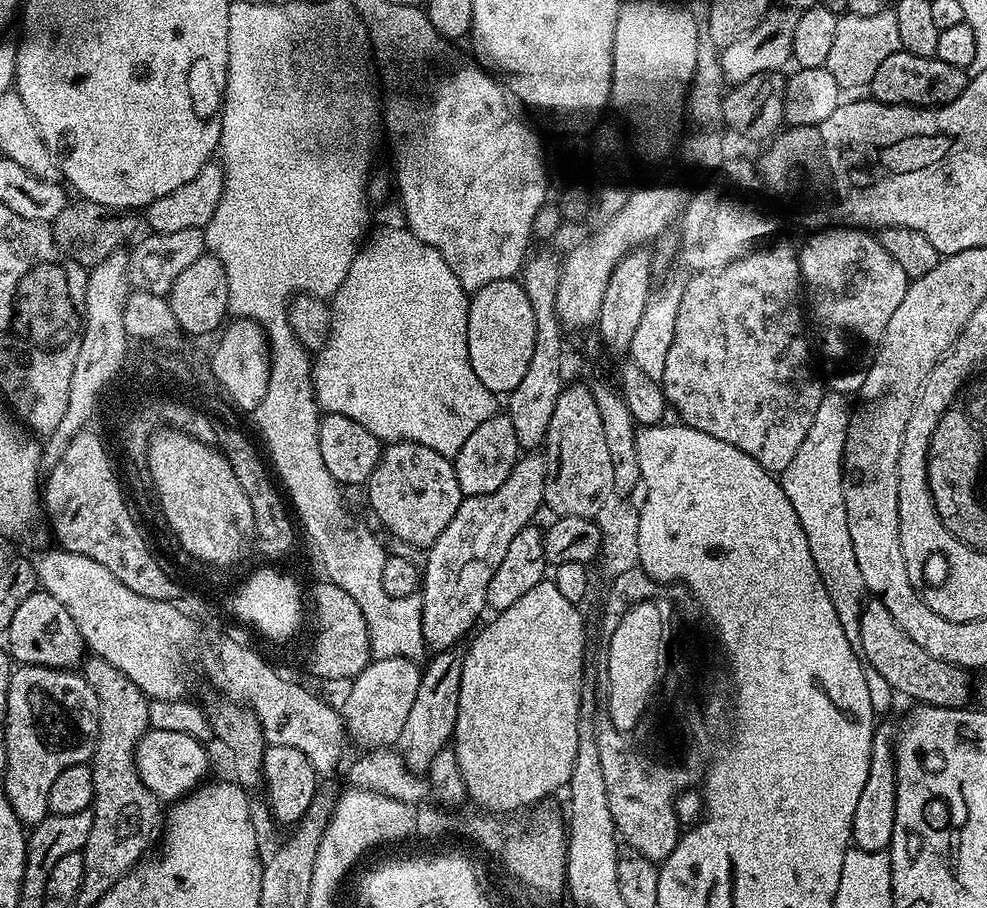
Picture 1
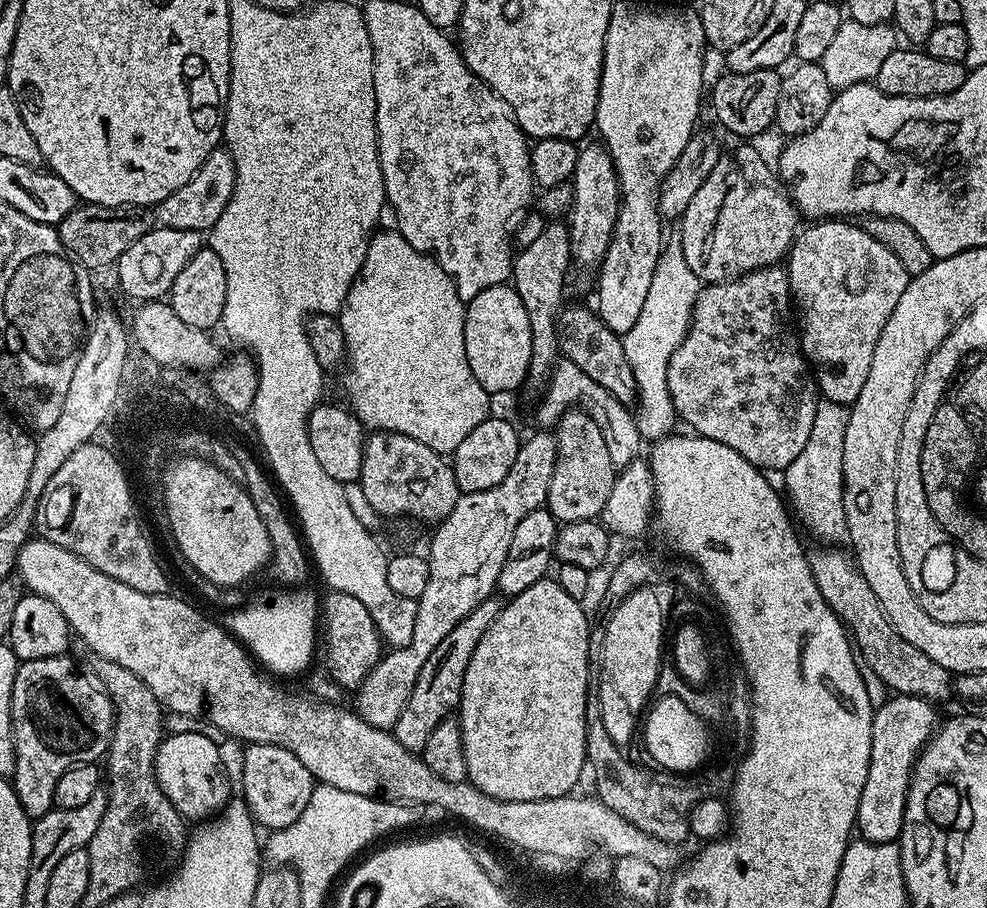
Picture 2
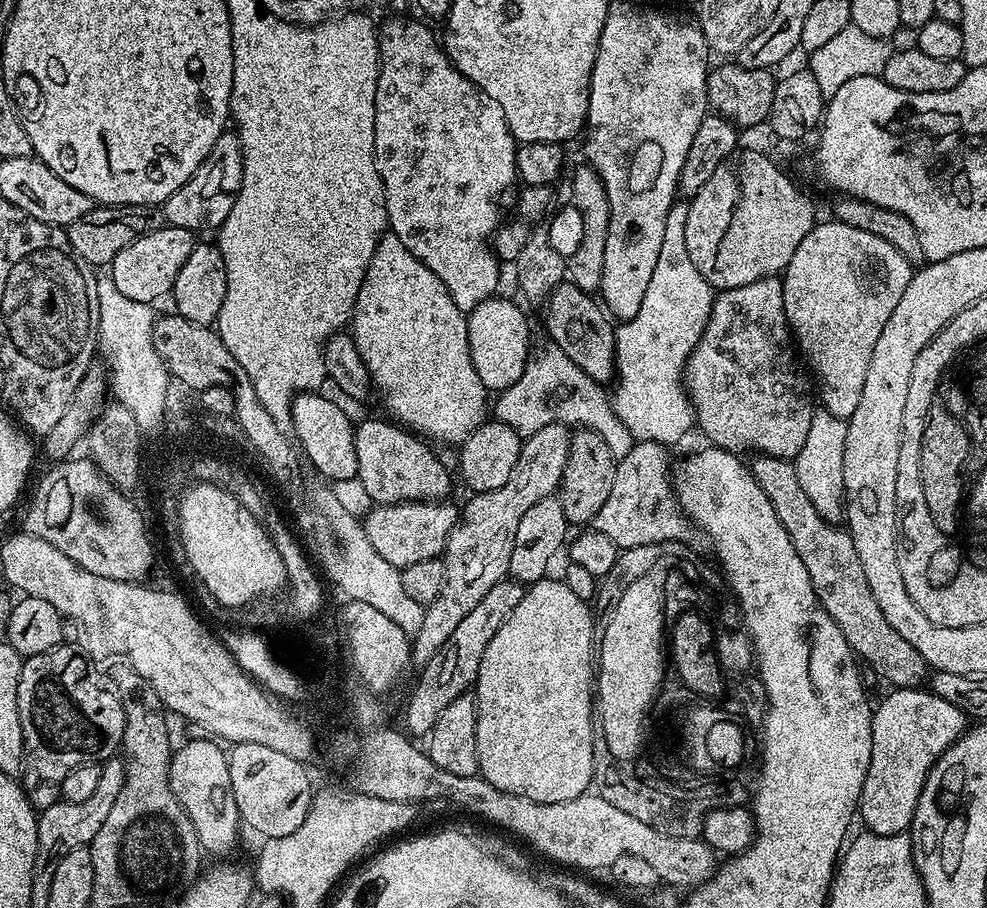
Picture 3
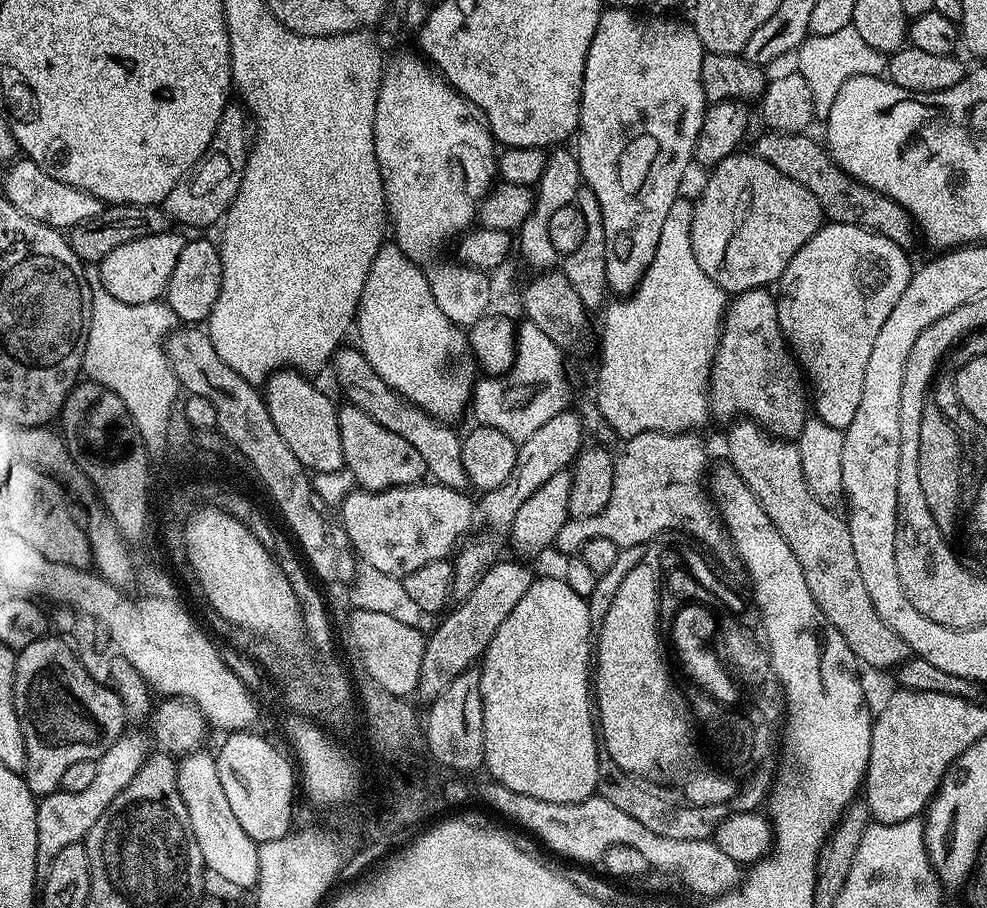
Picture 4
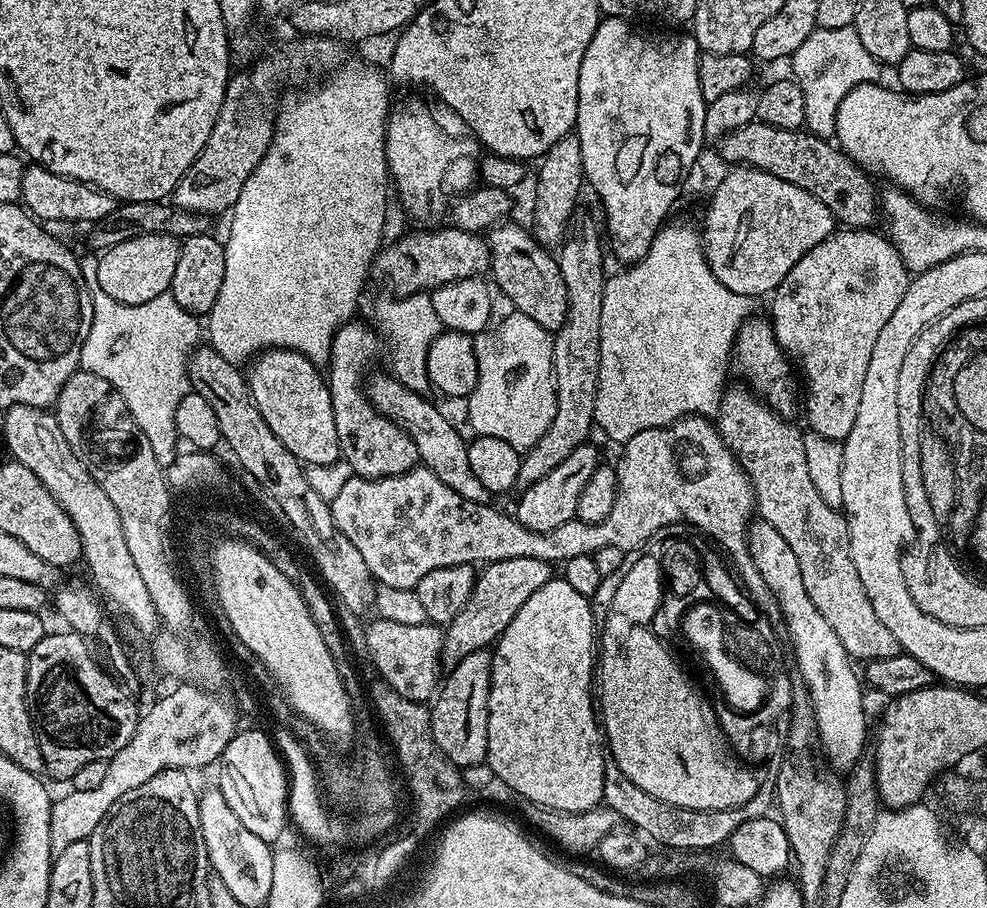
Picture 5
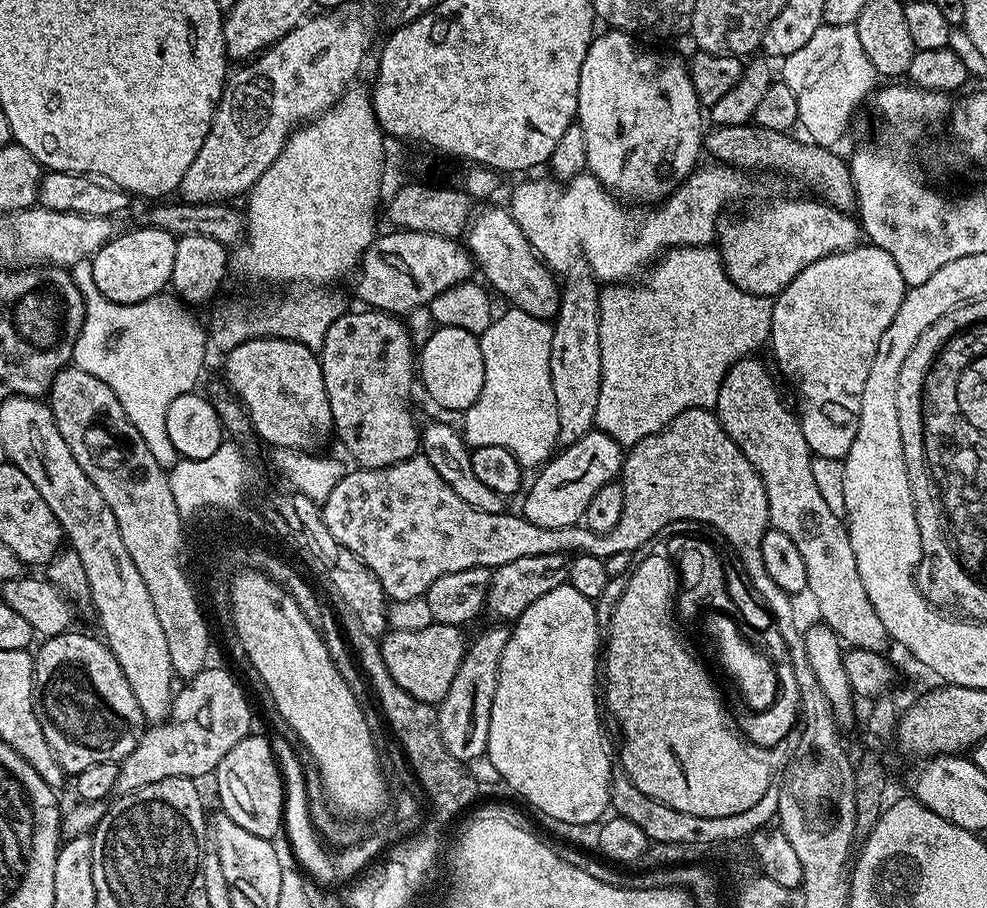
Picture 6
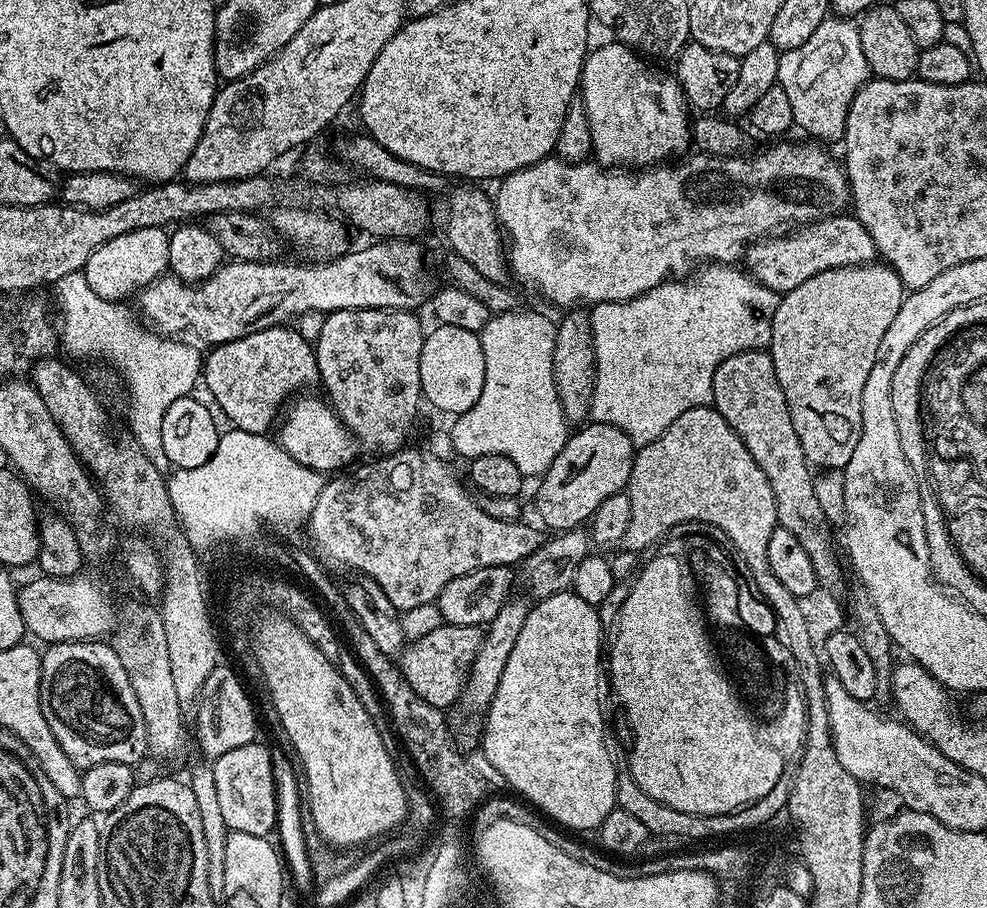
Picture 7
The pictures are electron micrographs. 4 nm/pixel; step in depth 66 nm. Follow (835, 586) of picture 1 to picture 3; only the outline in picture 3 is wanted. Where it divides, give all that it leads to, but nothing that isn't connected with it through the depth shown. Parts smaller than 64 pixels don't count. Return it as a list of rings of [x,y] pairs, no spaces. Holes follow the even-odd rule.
[[[823,410],[813,411],[810,418],[810,430],[806,434],[806,443],[798,450],[796,473],[806,498],[814,504],[814,510],[822,514],[832,524],[840,524],[846,516],[844,503],[844,479],[842,478],[842,454],[846,454],[846,430],[848,422]]]

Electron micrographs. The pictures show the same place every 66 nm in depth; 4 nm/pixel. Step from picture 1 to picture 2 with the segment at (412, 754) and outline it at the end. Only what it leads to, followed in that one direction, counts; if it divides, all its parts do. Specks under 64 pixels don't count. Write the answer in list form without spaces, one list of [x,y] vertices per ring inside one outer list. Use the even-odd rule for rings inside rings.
[[[489,598],[474,606],[446,638],[442,638],[438,650],[426,658],[426,666],[422,666],[422,674],[418,674],[418,682],[414,682],[414,690],[410,694],[410,702],[406,702],[406,710],[398,718],[394,734],[406,750],[419,753],[426,746],[426,738],[434,734],[434,726],[438,726],[442,721],[449,719],[457,711],[462,694],[462,682],[466,678],[466,666],[470,666],[470,657],[474,655],[474,650],[478,647],[478,642],[482,642],[482,634],[490,630],[494,618],[498,618],[501,601],[496,598]]]

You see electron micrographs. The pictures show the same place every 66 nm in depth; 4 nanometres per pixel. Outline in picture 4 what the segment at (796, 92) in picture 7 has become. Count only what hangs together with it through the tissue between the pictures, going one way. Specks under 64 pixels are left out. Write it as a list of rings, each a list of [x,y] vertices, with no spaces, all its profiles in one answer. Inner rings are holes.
[[[852,27],[837,30],[835,34],[809,35],[795,53],[795,67],[802,78],[810,82],[810,94],[814,94],[814,110],[816,116],[827,118],[830,106],[834,106],[834,98],[838,98],[838,90],[842,90],[842,82],[855,76],[884,76],[886,72],[885,53],[874,50]]]

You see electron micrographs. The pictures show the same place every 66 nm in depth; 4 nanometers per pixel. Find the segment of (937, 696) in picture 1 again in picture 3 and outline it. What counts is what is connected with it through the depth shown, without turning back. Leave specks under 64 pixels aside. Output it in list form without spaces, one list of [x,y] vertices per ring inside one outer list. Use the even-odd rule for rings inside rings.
[[[762,455],[753,460],[756,461],[750,464],[752,477],[762,490],[766,490],[766,498],[770,498],[770,506],[774,506],[778,522],[786,526],[786,534],[790,534],[790,542],[794,542],[794,550],[798,550],[798,558],[802,558],[806,574],[810,574],[810,586],[814,586],[818,602],[826,614],[834,618],[838,630],[842,630],[842,638],[846,638],[865,665],[868,663],[886,683],[892,684],[888,686],[893,689],[921,687],[926,680],[922,654],[918,654],[918,650],[914,650],[914,646],[910,646],[910,642],[906,642],[906,638],[902,638],[902,634],[897,634],[894,626],[886,622],[866,582],[866,573],[862,571],[858,550],[854,550],[852,536],[840,524],[830,523],[818,514],[818,510],[814,510],[814,504],[806,498],[806,490],[802,490],[798,483],[793,461]]]

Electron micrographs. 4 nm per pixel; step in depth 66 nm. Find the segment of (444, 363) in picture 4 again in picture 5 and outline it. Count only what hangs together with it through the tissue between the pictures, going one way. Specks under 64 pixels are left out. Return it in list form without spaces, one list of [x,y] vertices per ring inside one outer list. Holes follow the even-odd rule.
[[[427,291],[408,296],[385,295],[376,304],[374,327],[386,345],[386,352],[388,348],[388,360],[392,363],[391,375],[410,390],[423,393],[429,387],[426,368],[428,347],[440,336],[442,331],[438,314],[434,314],[434,302]]]

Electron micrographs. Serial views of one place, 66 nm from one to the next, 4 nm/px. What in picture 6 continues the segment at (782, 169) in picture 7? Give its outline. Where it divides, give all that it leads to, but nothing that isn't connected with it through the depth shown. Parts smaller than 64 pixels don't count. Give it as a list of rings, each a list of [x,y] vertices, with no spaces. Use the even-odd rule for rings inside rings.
[[[715,162],[709,165],[709,168],[697,167],[691,176],[686,177],[674,191],[655,206],[625,206],[616,196],[601,186],[598,178],[585,174],[575,176],[563,186],[552,178],[528,180],[513,190],[510,211],[536,255],[552,269],[553,273],[561,274],[560,272],[564,271],[567,273],[573,267],[571,264],[580,255],[584,255],[585,262],[592,267],[591,275],[597,281],[605,285],[628,282],[639,277],[657,257],[667,252],[669,248],[679,248],[690,244],[708,246],[717,239],[718,225],[721,223],[720,215],[723,214],[724,207],[734,203],[735,200],[742,199],[747,194],[748,180],[741,169],[729,168]]]

